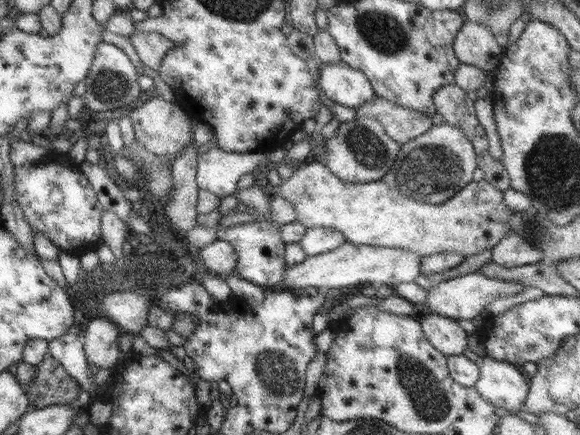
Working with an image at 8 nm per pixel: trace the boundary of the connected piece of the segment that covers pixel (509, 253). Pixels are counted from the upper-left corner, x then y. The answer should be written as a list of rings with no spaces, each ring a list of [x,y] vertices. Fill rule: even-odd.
[[[512,231],[491,251],[492,261],[509,269],[541,262],[543,254],[540,247],[521,239],[517,233],[512,233]]]

